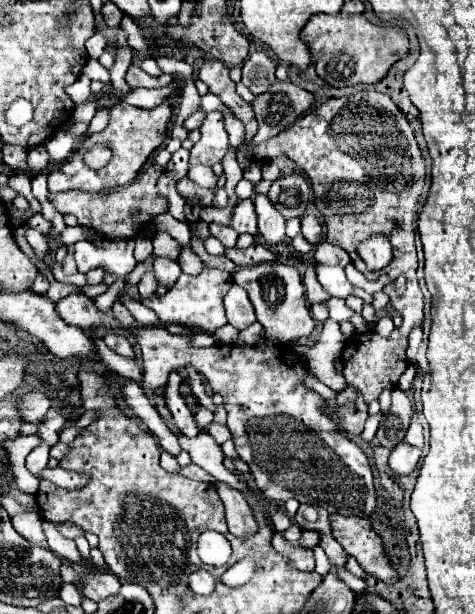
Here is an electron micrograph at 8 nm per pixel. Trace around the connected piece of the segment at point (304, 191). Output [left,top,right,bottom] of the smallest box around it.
[268,175,310,219]

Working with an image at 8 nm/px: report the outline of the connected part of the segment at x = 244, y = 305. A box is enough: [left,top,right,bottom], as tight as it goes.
[224,284,256,331]

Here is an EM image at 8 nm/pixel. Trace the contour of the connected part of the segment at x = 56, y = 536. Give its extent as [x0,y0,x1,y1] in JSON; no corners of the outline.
[44,521,84,563]

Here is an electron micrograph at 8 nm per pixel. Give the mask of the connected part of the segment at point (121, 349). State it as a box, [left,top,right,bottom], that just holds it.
[104,333,134,357]

